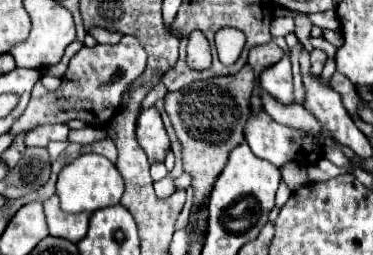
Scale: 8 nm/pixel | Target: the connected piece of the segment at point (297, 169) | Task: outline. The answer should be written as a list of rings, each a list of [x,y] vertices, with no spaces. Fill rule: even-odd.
[[[288,162],[288,164],[284,164],[280,170],[282,170],[282,182],[284,182],[292,192],[296,192],[300,186],[304,186],[304,184],[308,182],[306,164]]]

